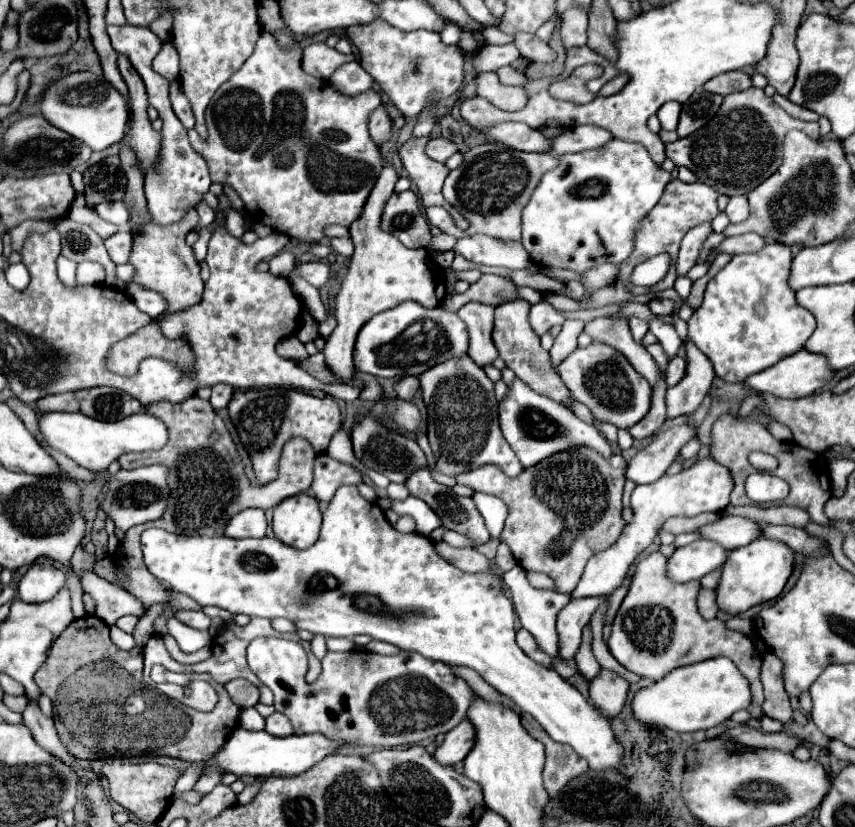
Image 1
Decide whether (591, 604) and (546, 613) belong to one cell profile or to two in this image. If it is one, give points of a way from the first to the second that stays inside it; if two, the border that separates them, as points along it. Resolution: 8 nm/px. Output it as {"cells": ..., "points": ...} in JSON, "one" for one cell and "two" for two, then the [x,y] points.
{"cells":"two","points":[[559,659],[559,655],[557,655],[559,642],[558,631],[556,630],[557,617],[560,610],[565,608],[571,599]]}

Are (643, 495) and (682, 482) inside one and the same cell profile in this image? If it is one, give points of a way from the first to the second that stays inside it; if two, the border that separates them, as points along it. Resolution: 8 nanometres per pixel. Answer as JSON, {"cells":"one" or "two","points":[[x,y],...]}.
{"cells":"one","points":[[662,492]]}

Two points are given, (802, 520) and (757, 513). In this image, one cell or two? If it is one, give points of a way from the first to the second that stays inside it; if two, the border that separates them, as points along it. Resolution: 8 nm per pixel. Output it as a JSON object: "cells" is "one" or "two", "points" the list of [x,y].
{"cells":"one","points":[[780,511]]}

